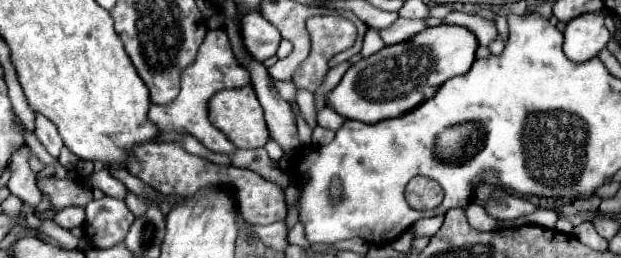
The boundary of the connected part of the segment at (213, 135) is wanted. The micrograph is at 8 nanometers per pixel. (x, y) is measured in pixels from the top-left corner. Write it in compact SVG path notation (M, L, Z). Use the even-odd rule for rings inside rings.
M208 30L204 42L198 48L198 54L196 54L194 62L182 70L180 94L176 96L176 100L172 104L164 104L164 106L152 104L150 112L148 112L148 118L152 118L152 122L158 124L158 128L162 128L162 132L172 132L174 128L184 128L192 136L196 136L208 150L230 154L236 148L224 138L222 132L218 132L208 122L208 110L206 108L208 108L208 100L212 98L212 94L216 90L240 88L240 86L246 86L246 84L250 84L250 76L242 66L238 66L238 60L232 52L228 34L224 30Z

